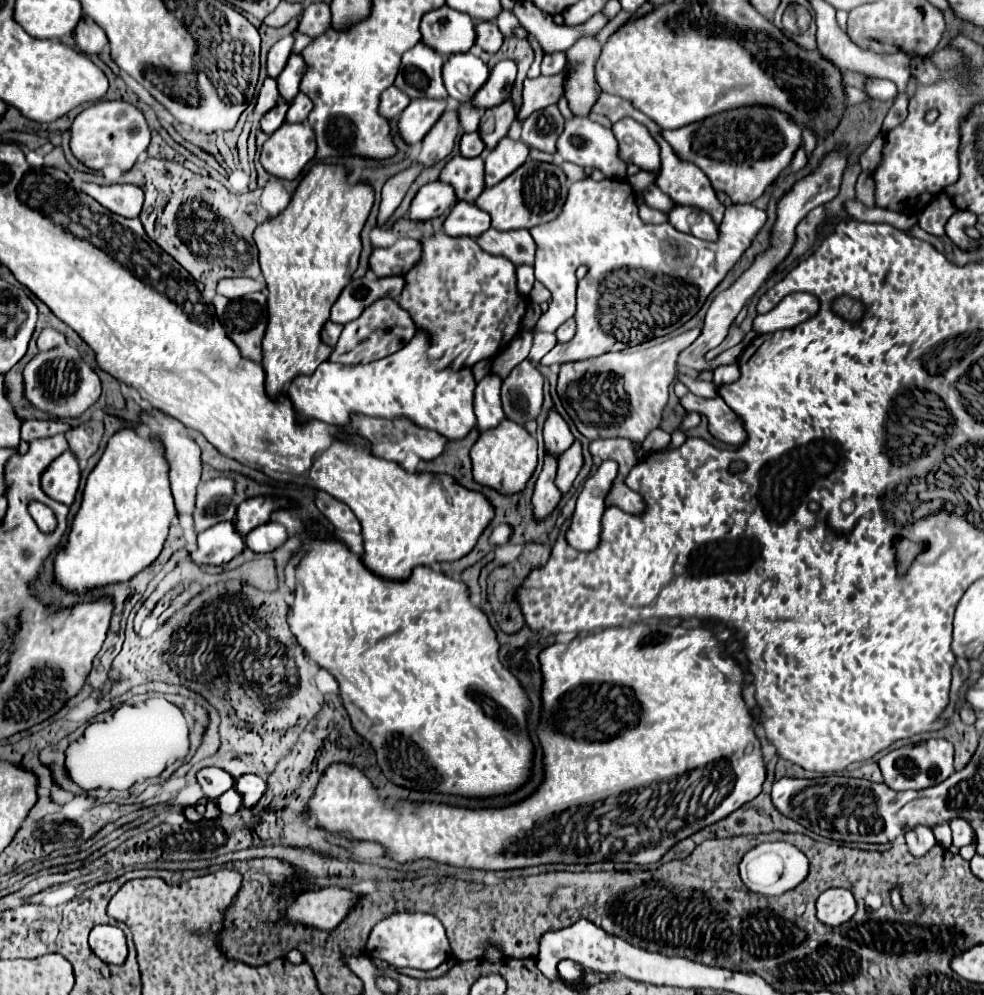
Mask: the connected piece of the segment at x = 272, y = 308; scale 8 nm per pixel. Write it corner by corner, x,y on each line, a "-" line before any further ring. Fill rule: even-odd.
314,164
298,184
286,210
254,230
260,268
268,282
268,326
262,338
262,368
266,372
266,392
272,400
276,400
298,374
312,374
332,352
332,348
322,342
320,330
330,318
332,304
358,268
362,252
360,232
372,204
372,188
364,184
348,184
348,172
342,166

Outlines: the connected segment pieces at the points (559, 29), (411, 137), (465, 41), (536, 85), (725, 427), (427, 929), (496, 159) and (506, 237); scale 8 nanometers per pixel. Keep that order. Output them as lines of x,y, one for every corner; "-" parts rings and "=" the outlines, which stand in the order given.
516,2
512,12
520,20
520,24
538,38
538,42
544,48
544,54
568,50
568,46
572,46
574,40
585,35
595,35
608,23
608,19
602,13
598,13
578,26
558,26
550,16
540,14
536,6
530,6
528,2
=
432,98
412,100
410,106
402,112
402,118
398,122
400,136
408,144
420,142
428,134
428,130
438,122
446,106
448,100
432,100
=
448,6
426,12
420,22
422,42
442,56
468,52
474,46
474,22
468,14
=
562,70
558,76
538,76
534,80
526,78
522,106
518,110
516,120
524,122
524,118
528,118
532,112
542,110
544,106
556,104
564,92
564,86
562,86
564,74
566,74
566,70
=
686,394
684,398
680,398
680,404
686,410
698,410
704,412
704,416
708,418
708,430
714,438
726,442
726,444
742,444
746,434
744,428
740,426
740,420
736,418
736,414
732,414
732,410
726,406
726,402
716,396
712,400
694,396
694,394
=
396,912
380,920
368,934
366,954
388,962
392,968
434,970
451,956
450,944
444,926
438,918
424,912
=
504,138
498,142
498,146
484,156
486,162
486,186
494,186
502,182
506,176
510,176
514,170
518,170
526,158
528,158
528,146
520,140
=
496,228
486,230
478,244
482,250
490,254
508,256
514,266
520,264
532,264
536,244
532,242
532,236
528,230
508,230
508,232
496,232

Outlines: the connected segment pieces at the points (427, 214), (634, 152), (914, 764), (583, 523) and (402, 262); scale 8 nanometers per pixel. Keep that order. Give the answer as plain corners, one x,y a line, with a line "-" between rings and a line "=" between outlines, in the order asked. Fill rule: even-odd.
430,182
418,190
410,206
412,220
430,220
446,214
456,204
456,192
446,182
=
622,118
612,126
612,132
618,140
618,156
626,164
636,164
652,174
660,172
660,146
646,126
632,118
=
926,740
916,746
902,746
898,750
888,752
878,760
878,766
884,776
884,784
892,790
924,790
940,784
948,776
954,774
954,748
946,740
=
604,460
602,466
592,474
576,500
576,510
566,530
566,542
582,552
594,550
600,538
600,518
604,514
604,496
612,488
618,466
612,460
=
412,238
396,240
390,248
374,250
370,256
370,270
376,276
402,276
420,260
420,242

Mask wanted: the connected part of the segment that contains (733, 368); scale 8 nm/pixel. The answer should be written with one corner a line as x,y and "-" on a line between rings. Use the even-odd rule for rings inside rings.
728,364
728,366
720,366
714,370
714,384
722,386
728,382
734,382
740,376
740,370
736,364

